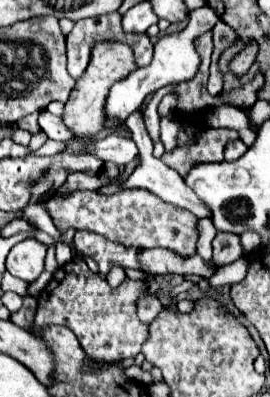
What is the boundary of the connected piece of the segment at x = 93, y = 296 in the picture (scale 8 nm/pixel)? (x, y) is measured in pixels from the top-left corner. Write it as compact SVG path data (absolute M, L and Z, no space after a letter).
M71 260L53 274L51 282L39 294L33 332L41 332L51 324L61 324L79 338L93 362L135 358L141 352L141 344L149 338L149 324L141 324L137 318L137 302L145 292L149 292L147 280L127 278L125 284L111 288L105 276L93 274L83 260Z

